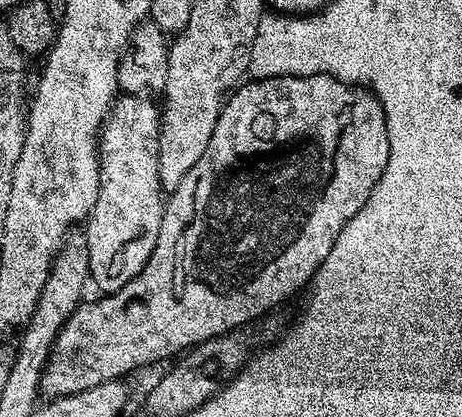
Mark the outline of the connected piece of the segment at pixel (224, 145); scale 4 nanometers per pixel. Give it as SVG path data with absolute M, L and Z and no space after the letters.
M289 74L279 78L255 78L255 82L243 81L225 99L216 128L212 130L212 140L208 148L204 148L204 156L200 156L202 182L198 182L198 222L194 222L194 230L190 230L190 238L186 238L186 258L194 258L194 266L210 266L210 274L206 274L206 278L186 278L186 294L182 294L182 306L178 306L178 314L170 314L170 322L166 322L166 306L158 306L158 302L150 302L150 314L130 314L130 310L106 310L103 297L94 302L86 300L79 304L55 335L54 344L50 347L49 357L42 369L40 390L43 395L46 393L47 399L63 398L69 394L84 392L88 388L96 388L96 384L125 379L125 374L130 374L141 366L150 366L161 358L173 359L209 338L219 338L232 330L246 328L253 318L258 318L265 310L280 305L285 298L292 297L298 289L301 291L309 283L320 268L324 256L328 256L328 252L332 250L340 228L344 228L344 224L348 224L348 220L352 220L352 216L366 202L368 186L367 183L362 183L366 178L366 129L374 118L374 126L378 132L385 131L386 113L382 111L382 101L369 89L357 84L347 84L331 74Z

